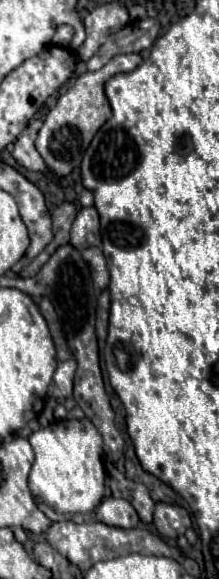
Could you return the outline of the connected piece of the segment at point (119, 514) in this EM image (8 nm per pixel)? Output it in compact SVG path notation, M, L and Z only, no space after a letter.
M113 496L101 502L101 506L97 508L97 520L109 526L119 526L119 528L141 526L141 518L131 506L131 502L123 498L113 498Z

